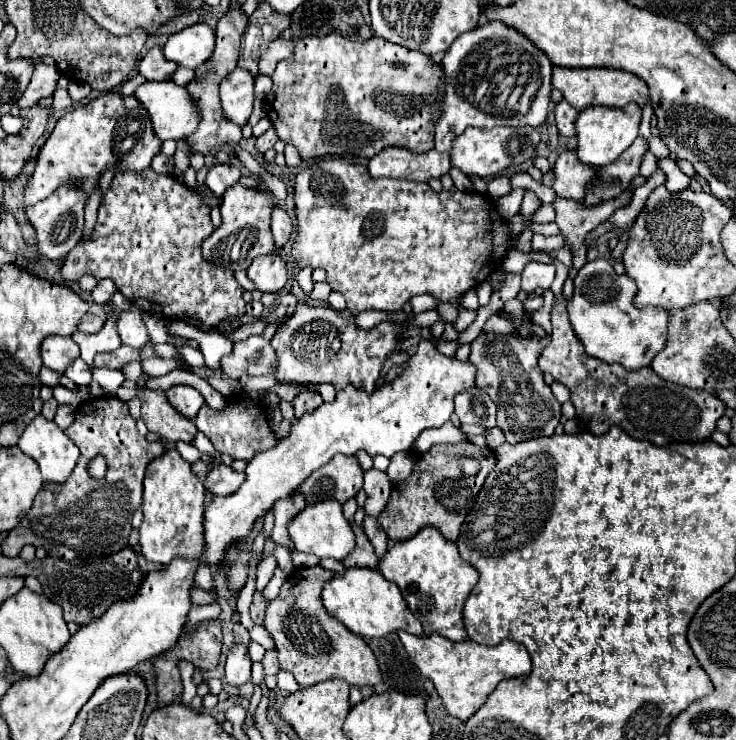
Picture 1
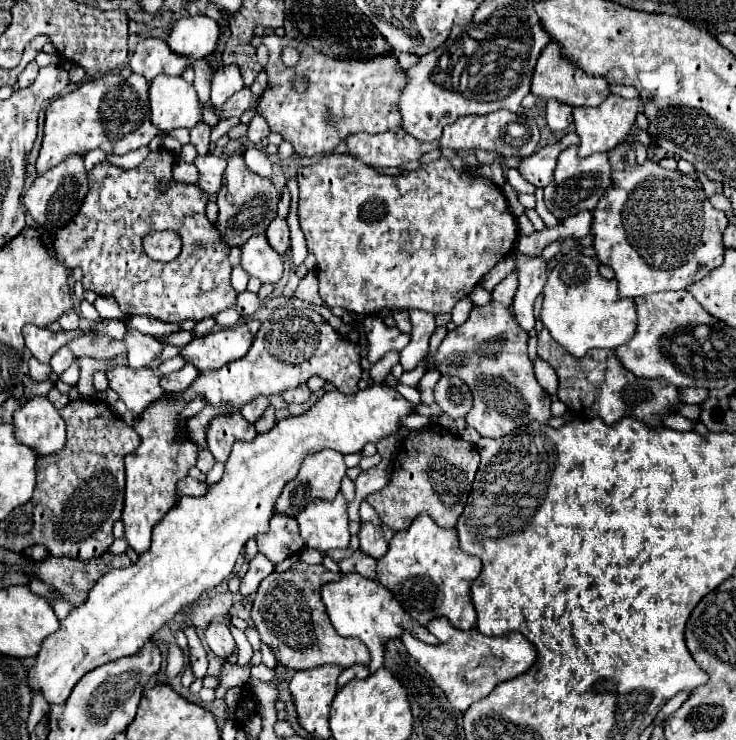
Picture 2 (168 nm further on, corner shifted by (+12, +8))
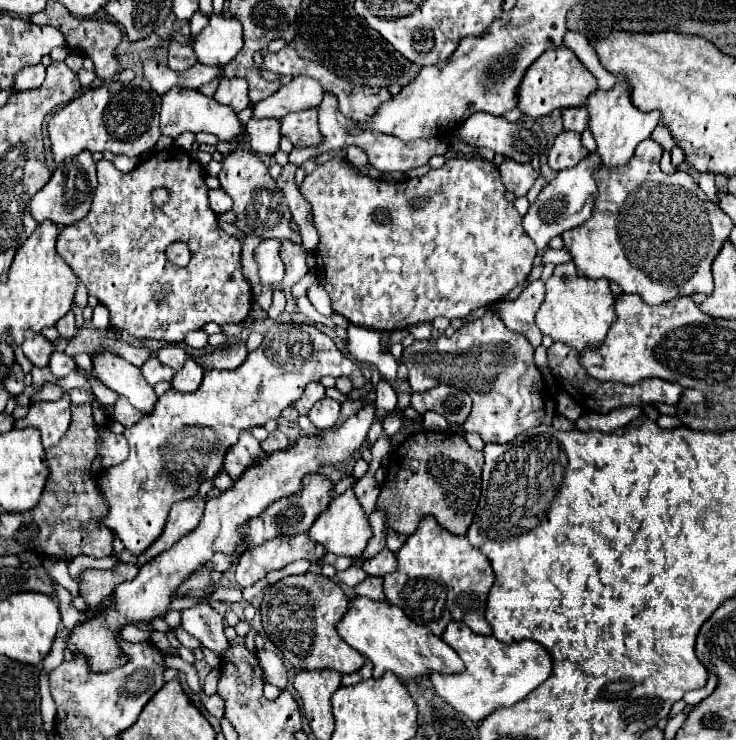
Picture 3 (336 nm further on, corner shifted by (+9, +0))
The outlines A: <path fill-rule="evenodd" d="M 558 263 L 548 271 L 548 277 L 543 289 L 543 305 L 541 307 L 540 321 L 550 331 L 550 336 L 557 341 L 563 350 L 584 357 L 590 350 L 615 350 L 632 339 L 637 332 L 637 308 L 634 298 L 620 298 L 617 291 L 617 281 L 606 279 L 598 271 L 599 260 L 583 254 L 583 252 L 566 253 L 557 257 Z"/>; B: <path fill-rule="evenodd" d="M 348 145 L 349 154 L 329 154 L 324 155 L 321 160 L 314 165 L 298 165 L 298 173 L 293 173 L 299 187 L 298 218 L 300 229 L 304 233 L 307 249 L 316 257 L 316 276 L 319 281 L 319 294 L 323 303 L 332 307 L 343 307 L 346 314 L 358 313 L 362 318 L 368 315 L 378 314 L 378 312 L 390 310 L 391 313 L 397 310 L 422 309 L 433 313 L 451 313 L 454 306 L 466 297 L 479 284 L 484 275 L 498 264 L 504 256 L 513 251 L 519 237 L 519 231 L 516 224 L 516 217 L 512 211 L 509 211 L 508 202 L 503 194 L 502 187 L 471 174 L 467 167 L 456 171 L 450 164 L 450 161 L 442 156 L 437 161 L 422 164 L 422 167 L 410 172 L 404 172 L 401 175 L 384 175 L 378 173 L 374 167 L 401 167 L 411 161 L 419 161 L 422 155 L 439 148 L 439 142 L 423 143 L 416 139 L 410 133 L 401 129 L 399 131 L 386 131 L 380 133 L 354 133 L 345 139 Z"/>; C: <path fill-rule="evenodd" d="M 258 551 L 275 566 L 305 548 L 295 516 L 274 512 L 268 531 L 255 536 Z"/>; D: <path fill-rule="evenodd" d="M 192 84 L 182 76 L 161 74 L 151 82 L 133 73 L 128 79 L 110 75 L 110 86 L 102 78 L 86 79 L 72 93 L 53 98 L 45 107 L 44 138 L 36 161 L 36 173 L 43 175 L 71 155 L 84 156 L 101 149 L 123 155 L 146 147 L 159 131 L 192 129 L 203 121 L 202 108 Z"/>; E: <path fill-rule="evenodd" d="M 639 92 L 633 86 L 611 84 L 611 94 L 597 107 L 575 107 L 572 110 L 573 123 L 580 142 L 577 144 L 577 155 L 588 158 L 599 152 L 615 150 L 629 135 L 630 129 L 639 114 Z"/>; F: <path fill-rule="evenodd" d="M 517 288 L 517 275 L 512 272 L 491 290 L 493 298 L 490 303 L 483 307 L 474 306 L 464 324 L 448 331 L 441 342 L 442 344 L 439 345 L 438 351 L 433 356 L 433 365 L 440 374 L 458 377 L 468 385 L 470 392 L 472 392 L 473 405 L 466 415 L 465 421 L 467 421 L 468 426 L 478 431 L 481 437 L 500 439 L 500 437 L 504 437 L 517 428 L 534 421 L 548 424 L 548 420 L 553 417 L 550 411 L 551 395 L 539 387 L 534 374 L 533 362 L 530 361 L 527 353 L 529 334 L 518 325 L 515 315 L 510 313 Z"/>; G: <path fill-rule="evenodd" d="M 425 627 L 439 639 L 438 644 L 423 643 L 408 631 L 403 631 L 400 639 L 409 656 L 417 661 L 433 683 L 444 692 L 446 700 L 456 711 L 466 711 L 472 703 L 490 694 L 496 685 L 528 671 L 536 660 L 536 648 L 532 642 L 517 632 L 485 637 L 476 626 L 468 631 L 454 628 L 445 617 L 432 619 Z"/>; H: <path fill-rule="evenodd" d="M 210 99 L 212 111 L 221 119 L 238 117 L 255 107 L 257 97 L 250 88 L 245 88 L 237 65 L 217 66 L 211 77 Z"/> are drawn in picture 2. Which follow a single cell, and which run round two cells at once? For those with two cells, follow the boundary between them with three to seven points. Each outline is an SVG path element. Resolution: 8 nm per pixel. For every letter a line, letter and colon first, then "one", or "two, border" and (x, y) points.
A: one
B: two, border (348, 154), (361, 162), (373, 168)
C: one
D: two, border (149, 82), (147, 89), (149, 119), (159, 130)
E: two, border (611, 94), (619, 94), (625, 98), (638, 98)
F: one
G: one
H: two, border (244, 88), (229, 97), (221, 105), (213, 106)

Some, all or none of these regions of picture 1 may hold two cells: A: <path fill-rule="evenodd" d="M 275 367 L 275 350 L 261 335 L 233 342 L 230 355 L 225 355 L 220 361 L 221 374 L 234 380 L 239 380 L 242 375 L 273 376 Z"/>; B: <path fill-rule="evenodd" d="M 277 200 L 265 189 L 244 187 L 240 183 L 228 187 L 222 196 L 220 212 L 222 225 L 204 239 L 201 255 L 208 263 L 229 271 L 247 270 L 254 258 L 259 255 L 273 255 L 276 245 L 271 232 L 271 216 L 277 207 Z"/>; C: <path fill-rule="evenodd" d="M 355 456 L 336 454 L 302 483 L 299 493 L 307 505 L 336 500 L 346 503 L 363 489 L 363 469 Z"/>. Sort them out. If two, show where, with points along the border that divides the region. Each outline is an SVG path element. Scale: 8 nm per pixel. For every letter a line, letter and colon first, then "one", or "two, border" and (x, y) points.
A: one
B: one
C: one

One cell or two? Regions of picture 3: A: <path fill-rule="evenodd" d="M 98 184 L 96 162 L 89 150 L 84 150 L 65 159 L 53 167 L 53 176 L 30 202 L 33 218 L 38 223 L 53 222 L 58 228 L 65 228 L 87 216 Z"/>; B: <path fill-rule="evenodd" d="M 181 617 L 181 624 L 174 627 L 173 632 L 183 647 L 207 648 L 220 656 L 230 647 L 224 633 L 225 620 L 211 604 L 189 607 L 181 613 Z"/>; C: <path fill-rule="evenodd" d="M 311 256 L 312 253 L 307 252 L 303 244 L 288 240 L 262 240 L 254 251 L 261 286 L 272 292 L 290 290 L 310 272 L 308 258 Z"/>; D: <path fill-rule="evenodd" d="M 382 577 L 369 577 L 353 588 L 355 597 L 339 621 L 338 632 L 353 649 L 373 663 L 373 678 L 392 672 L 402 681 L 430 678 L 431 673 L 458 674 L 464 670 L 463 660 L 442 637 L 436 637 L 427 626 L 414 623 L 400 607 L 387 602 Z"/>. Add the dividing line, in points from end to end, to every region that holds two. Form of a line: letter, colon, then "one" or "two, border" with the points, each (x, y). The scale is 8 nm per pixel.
A: one
B: two, border (180, 625), (192, 635), (202, 647)
C: two, border (281, 241), (279, 253), (285, 267), (284, 276), (278, 283), (270, 283), (264, 286)
D: two, border (355, 596), (366, 596), (373, 600), (386, 600)

